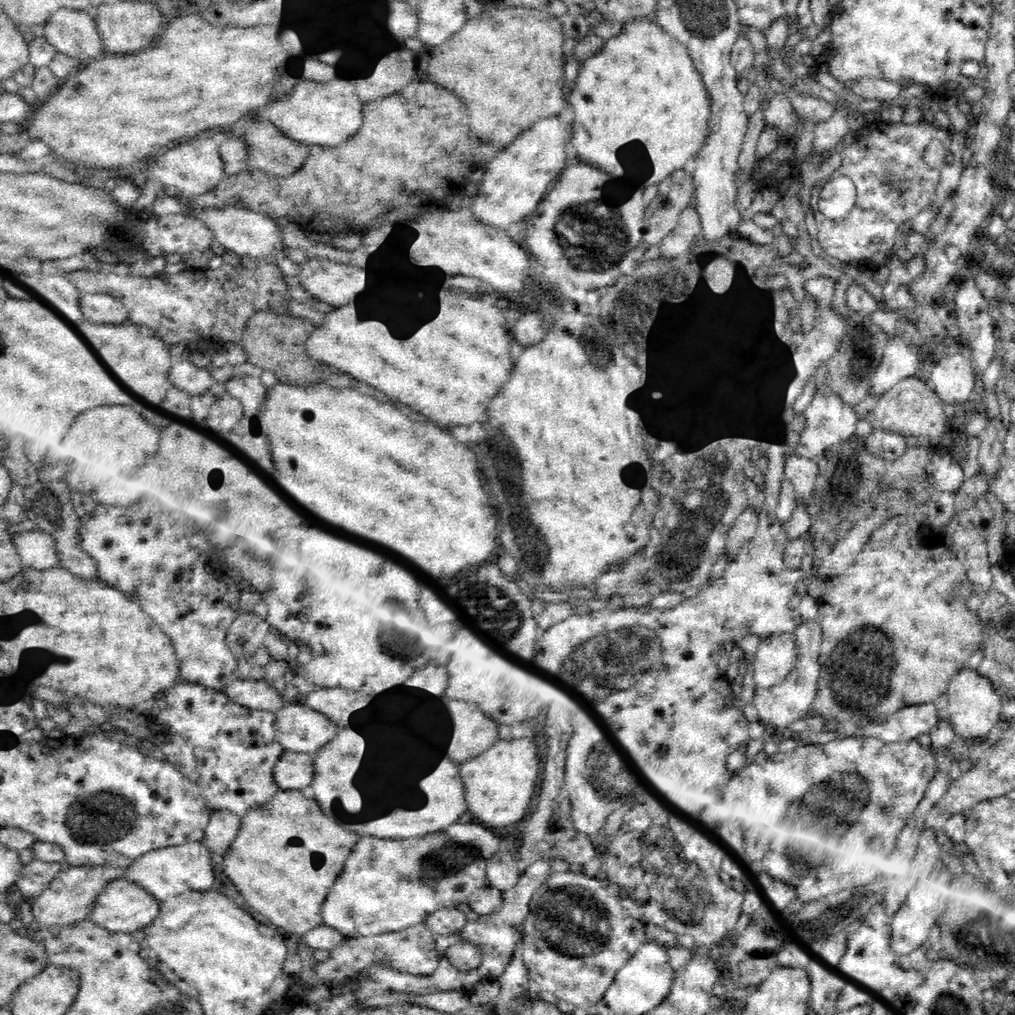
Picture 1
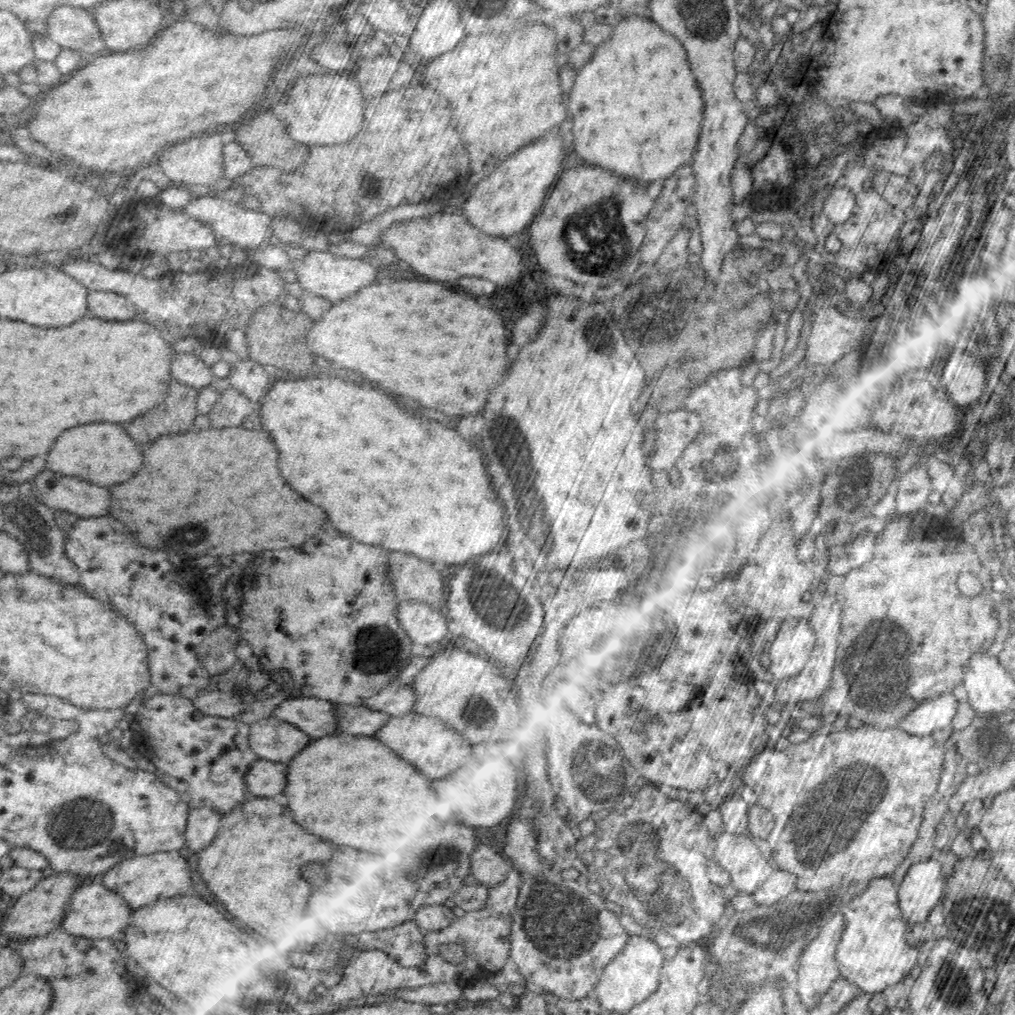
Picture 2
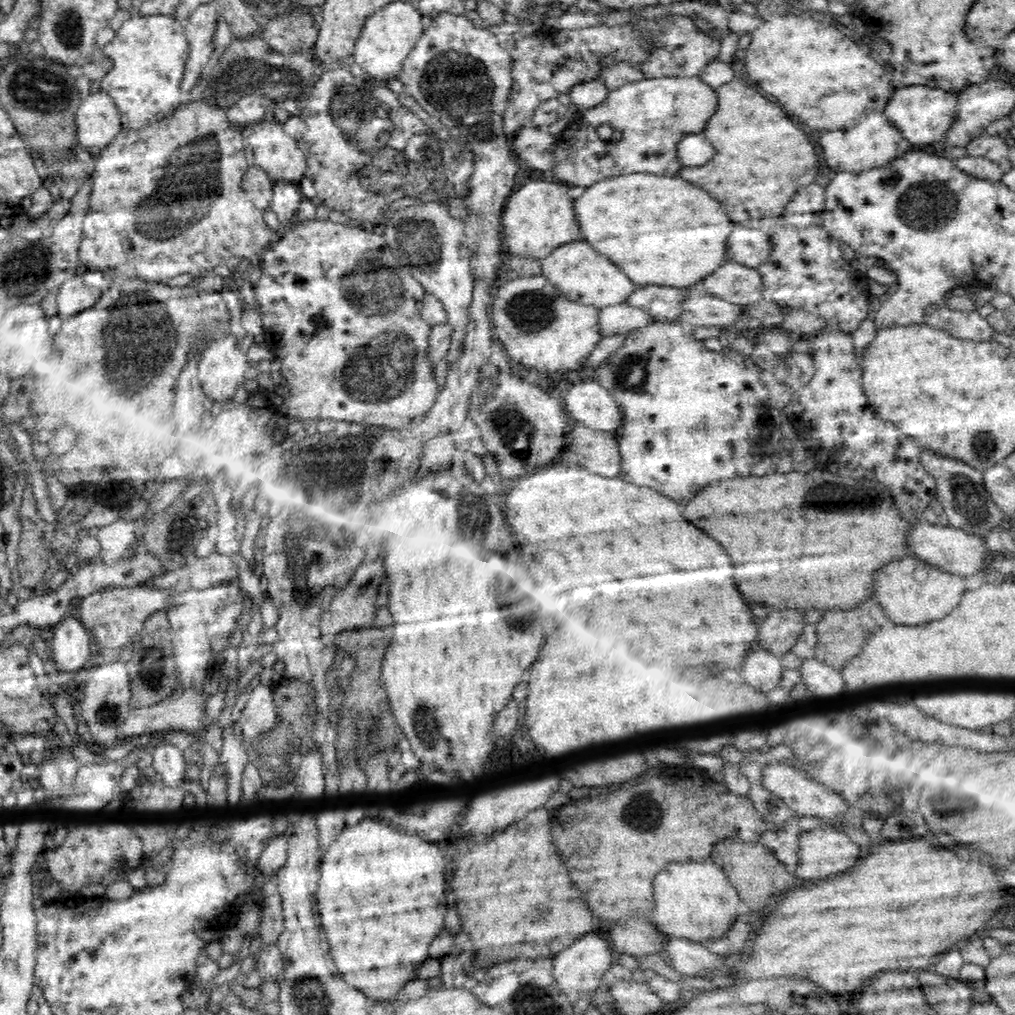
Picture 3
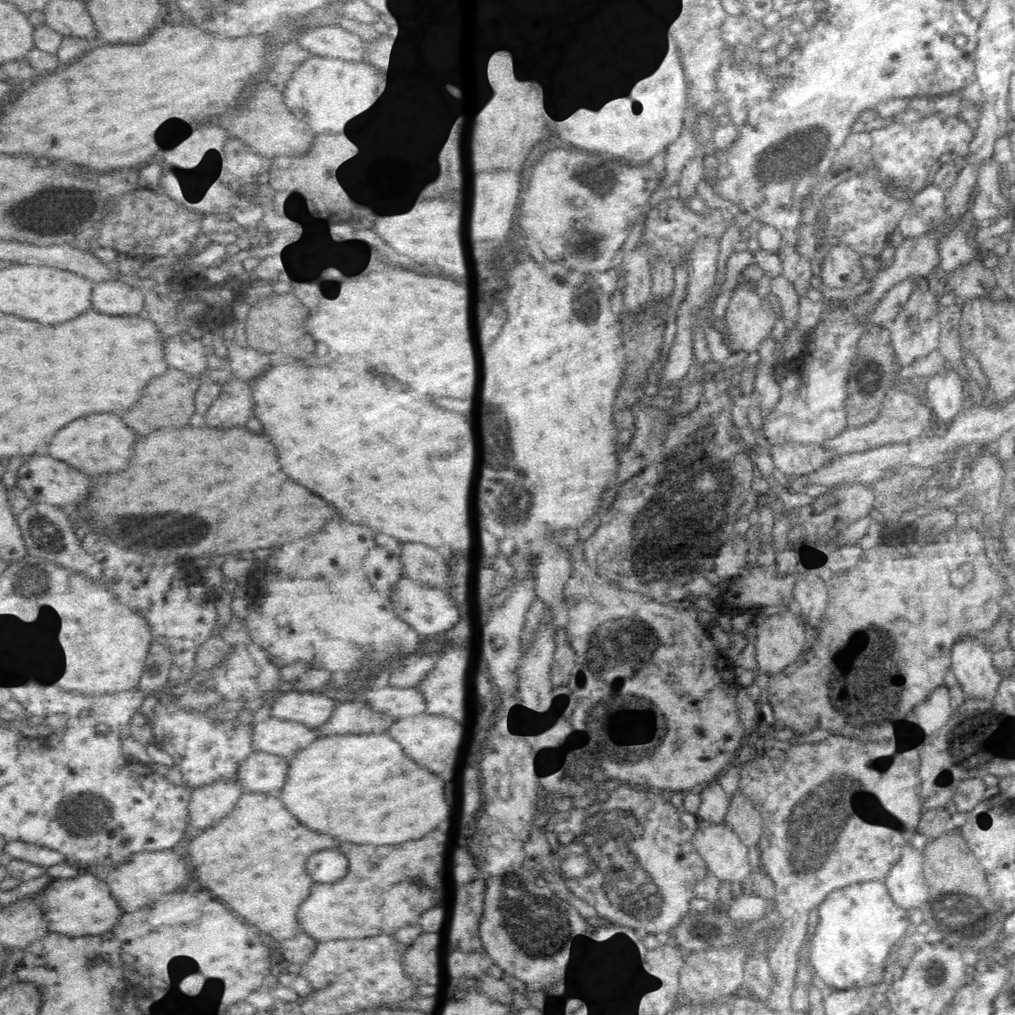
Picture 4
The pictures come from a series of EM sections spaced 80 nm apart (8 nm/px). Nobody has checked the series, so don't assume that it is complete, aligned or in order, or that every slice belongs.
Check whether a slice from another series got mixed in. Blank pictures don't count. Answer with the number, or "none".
none

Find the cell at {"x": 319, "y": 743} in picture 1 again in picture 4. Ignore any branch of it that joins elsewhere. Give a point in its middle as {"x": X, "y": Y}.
{"x": 276, "y": 736}

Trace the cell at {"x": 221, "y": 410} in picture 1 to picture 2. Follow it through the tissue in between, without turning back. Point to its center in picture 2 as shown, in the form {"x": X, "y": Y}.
{"x": 234, "y": 406}

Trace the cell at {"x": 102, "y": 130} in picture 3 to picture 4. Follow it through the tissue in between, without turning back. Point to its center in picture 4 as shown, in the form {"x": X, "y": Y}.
{"x": 906, "y": 883}

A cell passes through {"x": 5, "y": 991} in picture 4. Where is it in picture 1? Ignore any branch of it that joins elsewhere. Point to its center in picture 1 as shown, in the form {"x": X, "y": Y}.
{"x": 47, "y": 997}

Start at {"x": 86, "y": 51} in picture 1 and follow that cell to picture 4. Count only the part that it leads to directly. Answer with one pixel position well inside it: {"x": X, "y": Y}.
{"x": 70, "y": 17}

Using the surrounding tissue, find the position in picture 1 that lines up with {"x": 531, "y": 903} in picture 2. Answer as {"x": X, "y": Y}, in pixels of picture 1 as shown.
{"x": 540, "y": 903}

